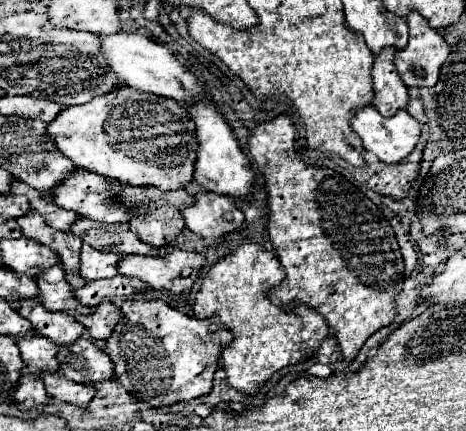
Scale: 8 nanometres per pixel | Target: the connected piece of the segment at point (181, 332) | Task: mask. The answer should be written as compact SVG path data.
M161 299L123 301L121 313L125 317L123 321L129 321L129 325L133 325L133 329L141 329L141 333L149 333L149 341L145 341L145 345L129 345L129 349L125 349L125 341L105 341L105 353L111 357L111 361L115 365L115 379L121 381L121 385L135 399L141 399L141 401L149 403L151 407L163 407L163 405L171 405L177 401L195 399L195 397L207 395L211 391L213 373L219 367L219 353L233 339L233 333L229 333L225 327L221 327L219 331L209 331L209 325L217 323L217 315L207 317L207 319L189 317L189 315L169 307Z

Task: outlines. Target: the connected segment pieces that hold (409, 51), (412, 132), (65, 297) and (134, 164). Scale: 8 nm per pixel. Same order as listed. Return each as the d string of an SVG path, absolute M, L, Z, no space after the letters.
M417 11L407 15L407 25L409 25L409 43L405 49L397 51L393 59L397 73L407 87L433 87L439 79L441 65L447 61L449 45L433 27L429 27L425 17L421 17Z
M373 105L355 109L353 117L351 117L351 127L353 131L361 137L363 147L371 153L375 153L383 163L399 163L403 161L415 147L417 139L419 139L419 121L415 121L405 109L401 109L401 113L393 115L393 117L383 117L377 109L373 109Z
M49 267L45 269L37 279L39 285L39 301L49 311L65 311L75 309L79 301L73 297L73 289L65 279L65 271L61 267Z
M121 85L101 97L93 97L93 101L63 109L47 125L47 135L53 137L57 149L65 157L69 157L75 163L75 167L89 169L107 179L117 179L129 185L155 185L167 191L185 187L193 179L195 145L197 145L195 125L189 121L189 115L181 107L181 103L169 97L159 97Z

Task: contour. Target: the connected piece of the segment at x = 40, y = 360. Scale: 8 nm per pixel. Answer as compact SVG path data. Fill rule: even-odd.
M35 333L33 337L17 339L17 347L19 347L21 359L23 359L21 375L59 369L59 363L55 359L57 345L45 337L41 337L39 333Z

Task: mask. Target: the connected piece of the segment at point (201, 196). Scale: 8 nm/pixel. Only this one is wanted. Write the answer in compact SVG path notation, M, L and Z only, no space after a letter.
M197 191L193 199L193 205L183 209L183 217L187 227L201 235L207 245L215 245L225 233L241 227L243 213L227 195Z

